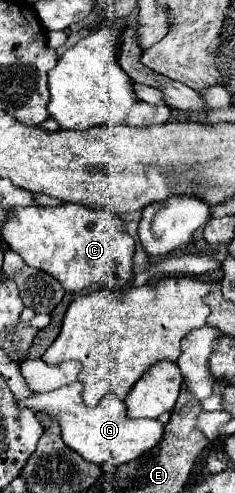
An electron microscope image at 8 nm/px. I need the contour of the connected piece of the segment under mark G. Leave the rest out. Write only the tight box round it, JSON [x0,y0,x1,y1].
[17,385,163,465]

